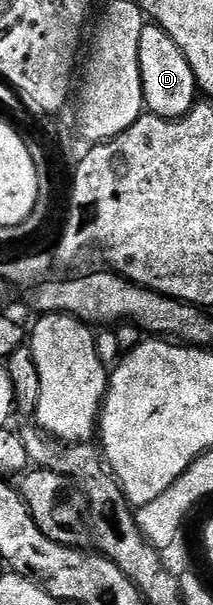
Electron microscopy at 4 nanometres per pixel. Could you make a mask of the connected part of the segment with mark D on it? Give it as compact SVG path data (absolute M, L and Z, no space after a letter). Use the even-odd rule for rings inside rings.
M154 23L144 24L141 31L141 47L139 48L141 63L141 83L143 84L143 103L148 114L164 117L172 121L183 117L197 104L197 86L193 67L189 67L189 59L181 55L181 47L169 39L167 32Z

